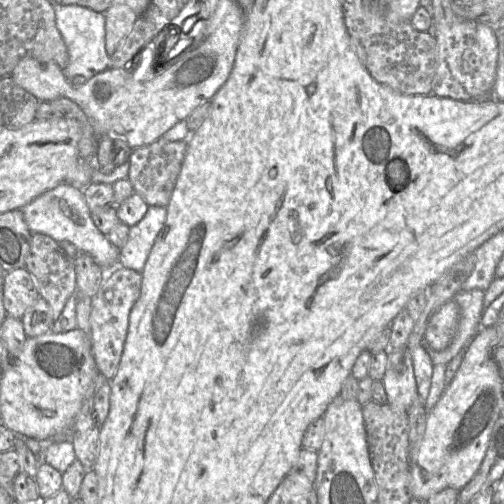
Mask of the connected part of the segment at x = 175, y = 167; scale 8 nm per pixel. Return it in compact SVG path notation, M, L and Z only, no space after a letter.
M160 137L153 143L134 148L129 162L127 179L134 193L142 197L148 206L167 207L187 151L187 141L169 141Z

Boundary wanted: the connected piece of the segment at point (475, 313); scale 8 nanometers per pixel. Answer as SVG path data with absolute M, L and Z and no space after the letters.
M480 289L461 291L455 296L454 300L460 308L460 318L456 335L450 345L442 351L435 351L424 340L424 347L430 354L434 365L446 365L450 362L462 349L467 347L480 330L484 297L485 291Z

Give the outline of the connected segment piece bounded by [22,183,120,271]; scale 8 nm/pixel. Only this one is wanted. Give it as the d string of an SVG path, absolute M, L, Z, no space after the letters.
M61 183L32 200L22 208L22 212L31 232L48 235L58 243L72 243L81 253L89 254L105 271L119 266L120 249L95 226L82 189Z

